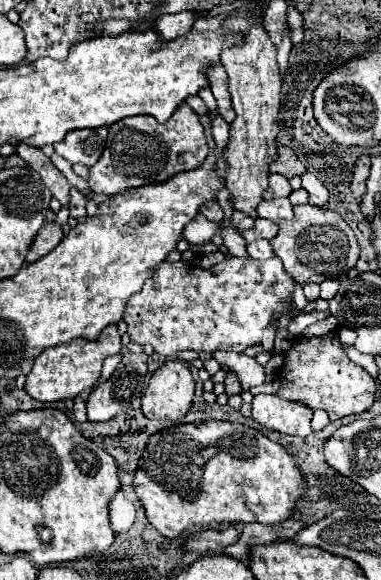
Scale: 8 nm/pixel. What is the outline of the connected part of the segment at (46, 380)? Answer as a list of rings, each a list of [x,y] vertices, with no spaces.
[[[116,324],[104,328],[98,340],[76,338],[66,344],[52,346],[34,360],[34,366],[26,376],[24,390],[40,402],[56,402],[56,400],[76,398],[80,392],[86,392],[94,386],[94,382],[100,378],[104,358],[118,354],[120,348],[122,348],[122,344],[120,344],[120,334],[118,334]]]

